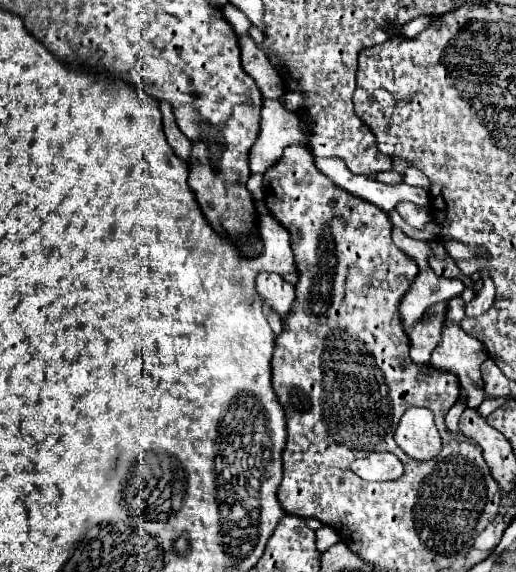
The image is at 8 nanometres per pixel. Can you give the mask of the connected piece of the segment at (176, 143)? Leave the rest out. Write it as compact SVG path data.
M159 102L159 108L161 108L161 114L163 114L163 126L165 126L165 136L167 136L169 146L173 148L173 152L181 160L185 160L185 164L189 164L189 160L191 160L189 158L189 154L191 154L191 142L177 128L173 112L171 112L171 106L167 102Z

